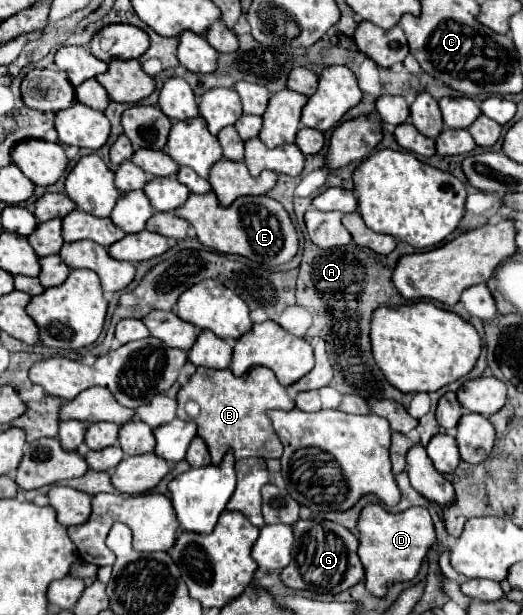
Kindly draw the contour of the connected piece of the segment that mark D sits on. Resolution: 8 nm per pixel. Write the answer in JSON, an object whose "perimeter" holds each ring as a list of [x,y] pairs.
{"perimeter":[[[367,503],[359,513],[357,533],[357,553],[365,569],[365,585],[377,597],[383,597],[387,587],[395,581],[411,581],[421,567],[423,557],[435,543],[435,527],[425,507],[409,507],[401,513],[391,513],[379,503]]]}

